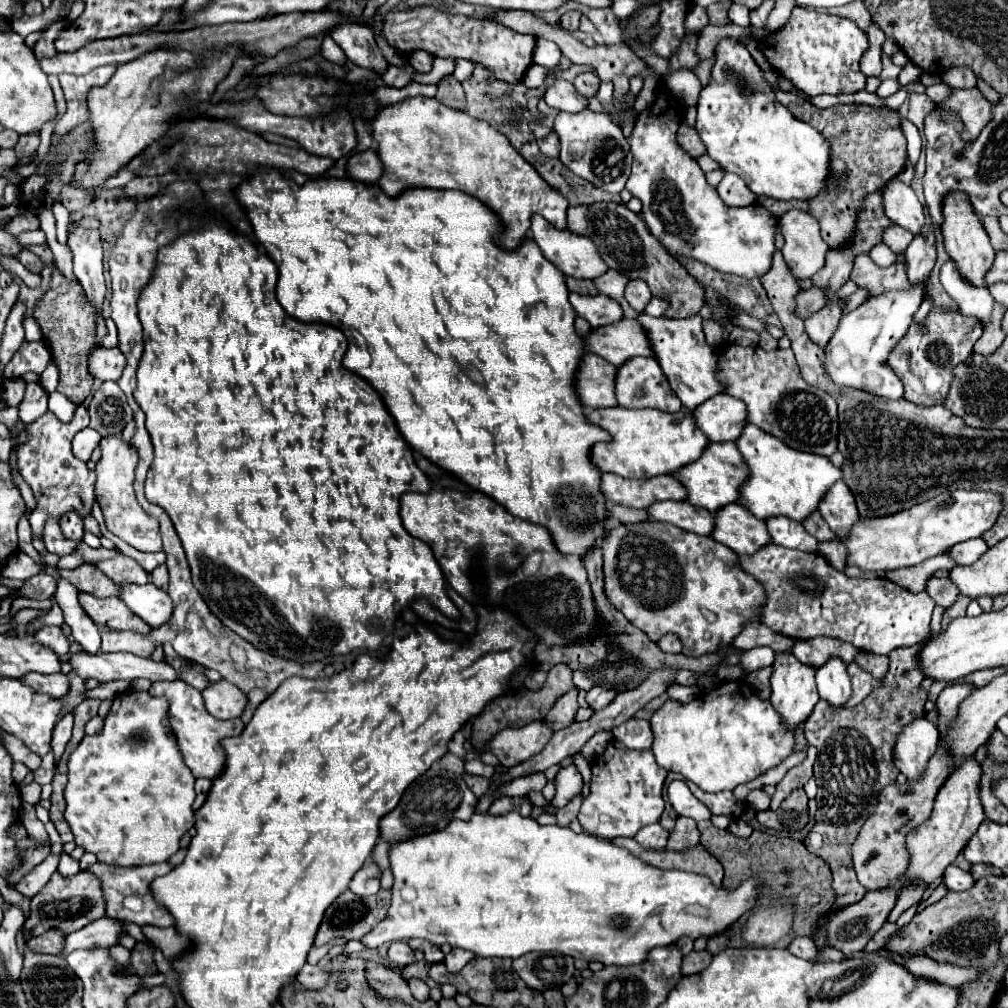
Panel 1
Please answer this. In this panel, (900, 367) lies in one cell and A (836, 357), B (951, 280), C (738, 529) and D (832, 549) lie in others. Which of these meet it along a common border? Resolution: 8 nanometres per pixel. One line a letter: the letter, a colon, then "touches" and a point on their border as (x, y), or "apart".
A: touches (890, 364)
B: touches (969, 315)
C: apart
D: apart

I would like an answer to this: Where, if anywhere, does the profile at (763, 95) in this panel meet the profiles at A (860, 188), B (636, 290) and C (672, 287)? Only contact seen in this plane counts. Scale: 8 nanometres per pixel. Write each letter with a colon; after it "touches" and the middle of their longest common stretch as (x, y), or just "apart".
A: touches (818, 131)
B: apart
C: apart

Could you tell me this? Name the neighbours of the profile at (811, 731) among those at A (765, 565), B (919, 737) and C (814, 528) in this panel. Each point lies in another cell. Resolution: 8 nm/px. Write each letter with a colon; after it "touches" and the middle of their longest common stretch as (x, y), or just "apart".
A: touches (904, 646)
B: touches (896, 740)
C: apart

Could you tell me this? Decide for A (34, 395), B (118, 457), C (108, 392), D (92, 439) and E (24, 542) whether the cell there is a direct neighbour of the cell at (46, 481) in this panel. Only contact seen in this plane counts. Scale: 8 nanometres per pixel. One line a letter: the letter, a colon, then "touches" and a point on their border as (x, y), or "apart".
A: touches (37, 419)
B: touches (94, 484)
C: touches (89, 417)
D: touches (71, 446)
E: touches (30, 525)

